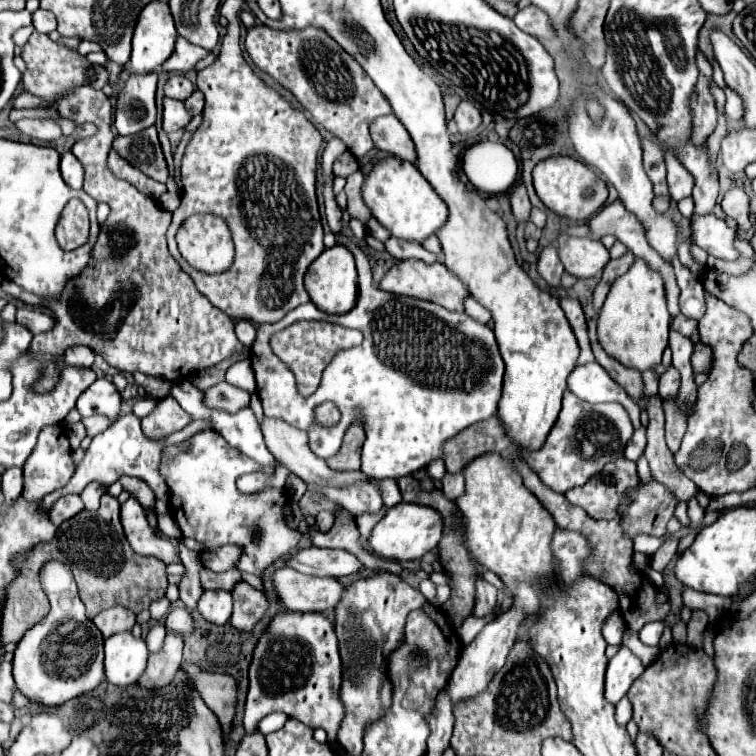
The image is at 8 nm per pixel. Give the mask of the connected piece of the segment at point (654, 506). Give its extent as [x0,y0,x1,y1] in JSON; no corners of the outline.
[617,479,679,539]

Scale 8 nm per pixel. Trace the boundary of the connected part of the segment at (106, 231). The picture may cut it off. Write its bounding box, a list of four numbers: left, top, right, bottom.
[1,87,249,383]

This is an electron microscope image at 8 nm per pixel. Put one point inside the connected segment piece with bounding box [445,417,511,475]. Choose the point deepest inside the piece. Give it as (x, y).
(488, 436)

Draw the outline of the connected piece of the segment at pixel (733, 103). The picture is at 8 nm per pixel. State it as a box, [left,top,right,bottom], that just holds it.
[725,89,743,121]

